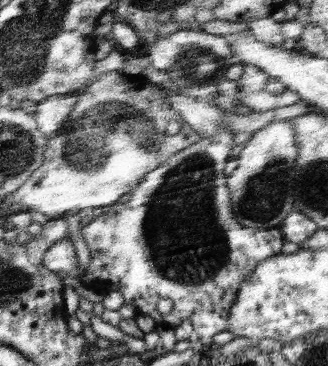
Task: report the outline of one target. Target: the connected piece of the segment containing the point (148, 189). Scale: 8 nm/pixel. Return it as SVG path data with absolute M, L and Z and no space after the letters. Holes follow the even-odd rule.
M220 131L209 138L201 138L197 146L181 150L181 154L175 154L169 162L165 162L165 166L153 170L153 174L149 174L149 178L145 178L137 190L133 189L128 197L115 204L114 210L94 217L89 224L82 226L81 234L91 251L91 263L87 268L79 267L74 245L68 235L65 240L49 248L44 255L44 266L61 277L73 276L75 281L87 288L104 293L115 290L121 292L127 305L139 309L140 315L153 318L157 326L175 329L184 320L190 320L193 331L197 332L202 344L210 349L213 336L227 330L229 310L236 302L241 284L258 265L279 255L285 242L279 228L246 227L235 217L232 191L225 186L228 178L225 172L221 172L225 162L230 159L233 137L231 131ZM161 298L173 301L173 310L169 315L160 314L156 308Z

